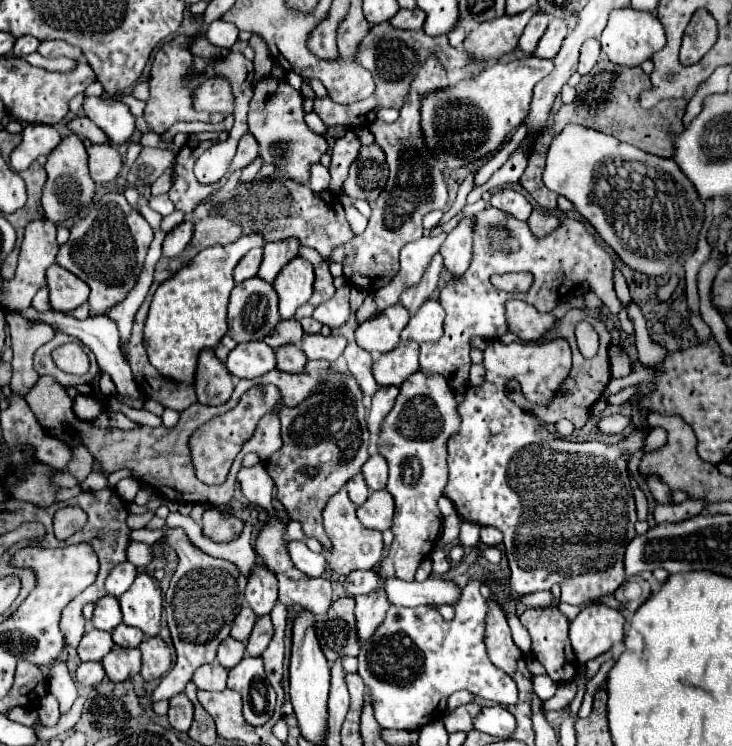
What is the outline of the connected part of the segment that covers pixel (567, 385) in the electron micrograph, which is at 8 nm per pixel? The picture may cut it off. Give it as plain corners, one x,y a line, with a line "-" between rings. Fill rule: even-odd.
574,308
574,310
570,310
570,314
568,314
568,332
564,332
564,338
568,340
568,344
570,344
570,348
572,348
572,370
570,370
568,378
562,382
562,386
560,386
560,390
556,392
556,396
554,396
548,404
534,404
534,402
526,400
518,384
508,384
508,386
506,386
506,392
508,392
508,398
510,398
510,400
514,400
514,402
516,402
518,406
522,406
524,410
532,412
538,420
544,420
544,422
548,422
548,424
554,424
554,422
558,422
560,418
568,418
568,420
574,422
576,428
582,428
582,426
586,424
586,420
590,418
590,408
592,408
594,402
602,396
606,384
610,382
610,362
608,362
610,332
606,330
606,324
604,324
600,318
594,318
594,316
586,314
586,310
-
582,320
588,320
592,326
598,328
599,332
598,354
596,354
594,358
590,358
590,360
586,360
586,358
578,352
576,338
574,338
574,328
576,328
576,324
582,322

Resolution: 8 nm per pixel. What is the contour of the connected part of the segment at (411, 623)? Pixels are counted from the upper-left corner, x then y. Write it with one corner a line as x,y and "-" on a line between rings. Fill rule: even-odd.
478,580
468,582
454,610
454,620
446,622
432,606
390,606
382,626
362,644
358,674
374,698
374,716
380,726
418,730
440,716
440,702
442,714
446,712
446,700
456,690
468,690
502,706
518,702
516,682
496,668
486,654
484,626
488,602
480,594

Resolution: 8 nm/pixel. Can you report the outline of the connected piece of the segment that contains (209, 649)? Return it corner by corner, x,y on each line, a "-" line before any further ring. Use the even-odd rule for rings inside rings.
164,526
162,532
164,532
164,542
176,550
178,560
180,560
164,596
166,622
168,622
172,642
176,648
176,664
154,690
152,702
170,700
174,694
184,692
186,684
192,680
194,670
202,664
214,662
220,642
228,638
232,620
244,606
244,588
248,582
246,576
242,576
240,570
232,562
212,558
204,554
200,548
196,548
188,540
182,528
-
196,640
202,640
202,642
196,642

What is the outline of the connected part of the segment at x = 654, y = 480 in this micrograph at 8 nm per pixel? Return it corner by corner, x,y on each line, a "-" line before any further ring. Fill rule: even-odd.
652,474
646,480
648,480
648,488
650,488
650,492
652,492
652,496
654,496
654,500
658,504
670,504
672,502
670,500
672,498
672,490
670,490
668,484
664,484
656,474

